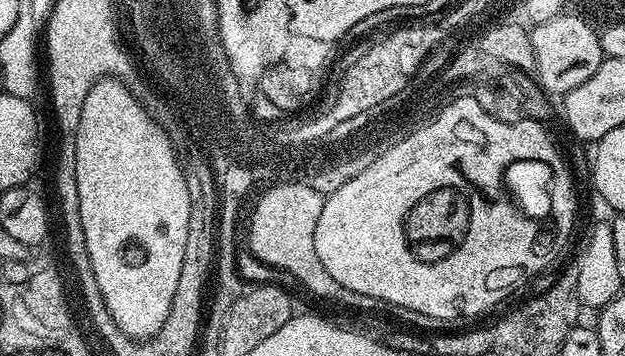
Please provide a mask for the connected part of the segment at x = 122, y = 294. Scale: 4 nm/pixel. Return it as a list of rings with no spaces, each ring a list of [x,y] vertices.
[[[102,78],[93,88],[89,88],[89,96],[85,96],[85,108],[81,108],[81,120],[73,131],[73,137],[76,142],[77,191],[80,196],[81,226],[85,232],[85,248],[89,256],[89,264],[93,264],[93,276],[97,276],[97,288],[101,292],[109,316],[115,322],[115,326],[121,328],[121,332],[125,332],[136,340],[152,338],[169,316],[169,308],[173,304],[173,296],[177,292],[177,280],[181,280],[181,264],[185,260],[185,240],[189,240],[187,203],[173,179],[171,154],[165,152],[164,138],[157,136],[157,132],[152,128],[146,107],[118,78]]]

